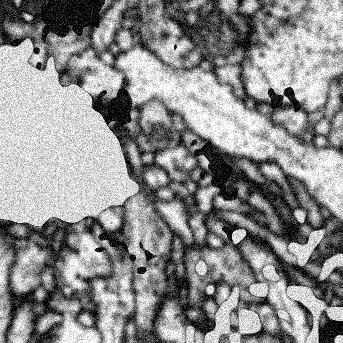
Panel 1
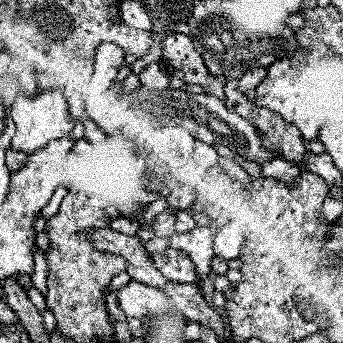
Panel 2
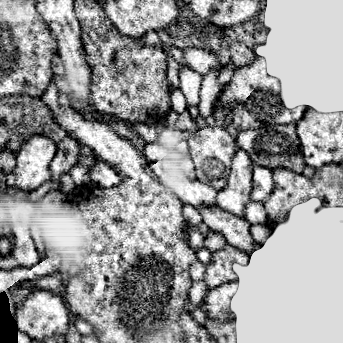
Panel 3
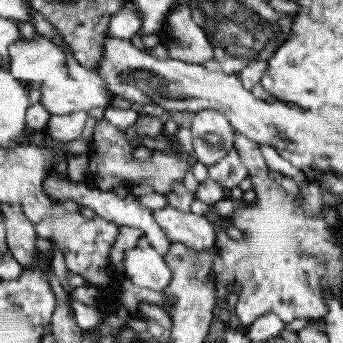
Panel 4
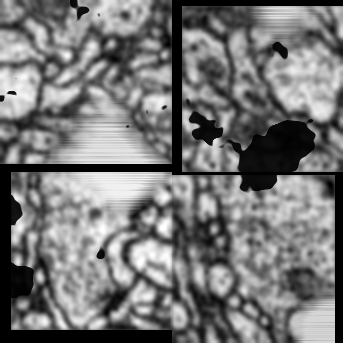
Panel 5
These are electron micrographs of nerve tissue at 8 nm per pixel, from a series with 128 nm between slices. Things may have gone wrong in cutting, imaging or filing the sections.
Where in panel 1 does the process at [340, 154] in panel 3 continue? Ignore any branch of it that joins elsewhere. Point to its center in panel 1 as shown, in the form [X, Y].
[307, 34]

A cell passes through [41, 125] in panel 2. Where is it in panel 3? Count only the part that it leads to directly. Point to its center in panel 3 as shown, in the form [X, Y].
[33, 170]

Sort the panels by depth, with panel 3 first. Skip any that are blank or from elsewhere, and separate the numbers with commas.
3, 5, 2, 4, 1

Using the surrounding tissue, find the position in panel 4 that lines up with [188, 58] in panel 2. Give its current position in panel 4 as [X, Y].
[200, 37]

